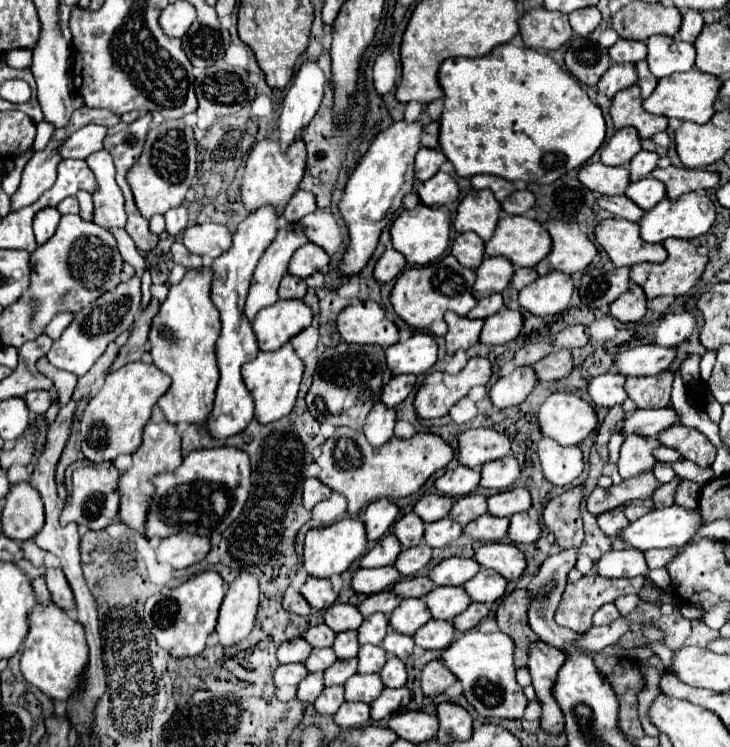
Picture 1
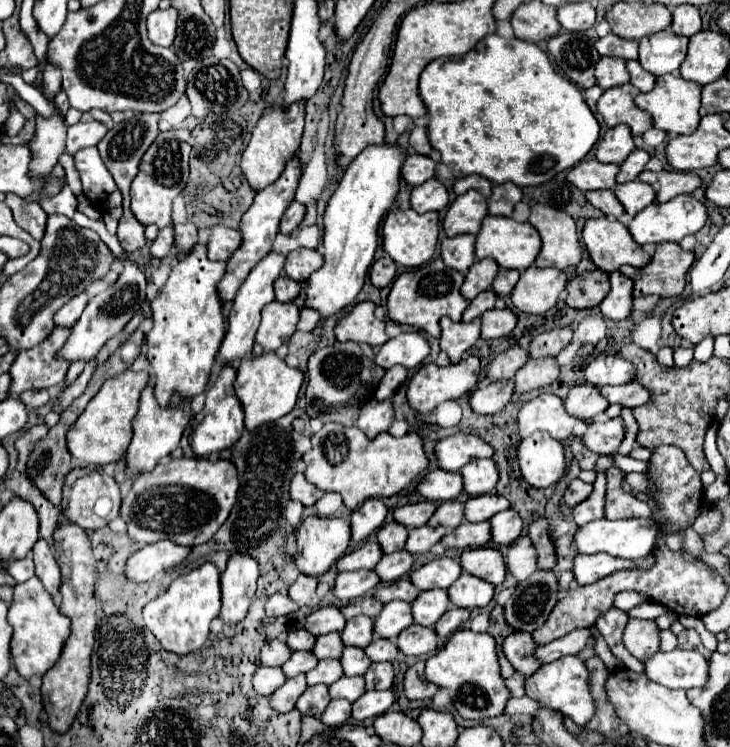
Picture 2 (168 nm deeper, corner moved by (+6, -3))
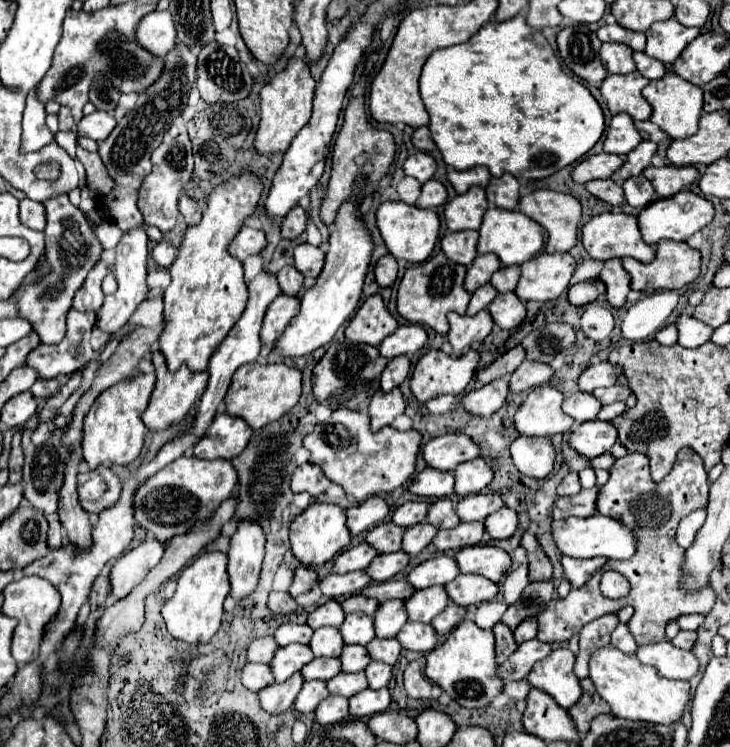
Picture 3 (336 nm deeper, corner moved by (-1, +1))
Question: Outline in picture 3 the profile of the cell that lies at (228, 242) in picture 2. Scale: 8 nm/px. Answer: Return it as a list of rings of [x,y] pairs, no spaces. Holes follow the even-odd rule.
[[[243,226],[241,232],[229,244],[229,254],[233,254],[237,260],[243,262],[247,256],[259,254],[265,246],[267,246],[267,238],[265,238],[263,230]]]

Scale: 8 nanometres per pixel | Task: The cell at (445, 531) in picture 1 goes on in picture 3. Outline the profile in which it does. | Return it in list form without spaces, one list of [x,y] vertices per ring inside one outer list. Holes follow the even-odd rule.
[[[427,522],[415,524],[415,526],[405,530],[405,536],[403,536],[403,542],[401,542],[401,550],[407,552],[409,556],[419,554],[433,540],[435,534],[437,534],[435,526],[429,526]]]

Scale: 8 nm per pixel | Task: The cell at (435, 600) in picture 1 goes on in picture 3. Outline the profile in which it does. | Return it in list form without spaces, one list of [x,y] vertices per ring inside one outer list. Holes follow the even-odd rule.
[[[433,586],[429,590],[415,590],[413,598],[405,602],[405,610],[409,616],[409,622],[423,622],[429,624],[435,614],[439,614],[449,604],[449,598],[445,594],[445,588]]]

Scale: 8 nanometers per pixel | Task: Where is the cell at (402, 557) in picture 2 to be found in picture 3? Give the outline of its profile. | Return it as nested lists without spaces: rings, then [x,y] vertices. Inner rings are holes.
[[[401,550],[391,554],[377,554],[377,558],[373,558],[373,562],[369,564],[367,572],[373,578],[373,582],[387,582],[395,574],[405,570],[407,564],[409,564],[409,556]]]

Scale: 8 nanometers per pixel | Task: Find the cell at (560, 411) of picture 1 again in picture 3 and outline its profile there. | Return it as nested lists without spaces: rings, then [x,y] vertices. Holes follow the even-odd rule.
[[[545,384],[535,388],[527,400],[517,408],[513,426],[521,436],[545,436],[565,434],[573,426],[573,420],[561,410],[563,394]]]

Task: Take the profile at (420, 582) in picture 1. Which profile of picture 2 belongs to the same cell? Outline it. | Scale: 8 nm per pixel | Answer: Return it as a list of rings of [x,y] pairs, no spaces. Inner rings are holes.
[[[406,576],[400,578],[400,580],[396,580],[396,582],[392,582],[392,584],[388,584],[388,586],[380,586],[374,592],[374,596],[380,602],[384,602],[384,604],[388,604],[390,600],[396,600],[396,598],[404,600],[404,602],[414,602],[418,598],[418,594],[420,594],[420,590]]]

